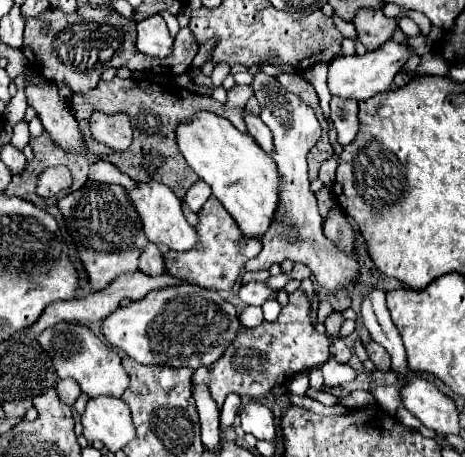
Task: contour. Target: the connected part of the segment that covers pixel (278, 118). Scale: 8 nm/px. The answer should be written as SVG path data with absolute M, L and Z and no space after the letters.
M255 73L251 87L261 105L259 117L273 133L273 143L275 143L273 159L279 167L279 173L283 175L283 187L281 187L281 201L277 207L277 215L261 239L263 251L257 257L249 259L245 263L245 269L261 271L261 269L269 269L273 263L291 259L295 263L297 261L305 263L313 271L317 283L323 289L327 291L343 289L345 283L353 283L355 275L359 275L359 265L355 259L339 253L337 247L323 235L323 219L317 211L317 199L309 189L309 177L307 177L307 153L321 135L319 121L309 105L305 105L297 95L291 95L285 87L281 87L277 77Z

